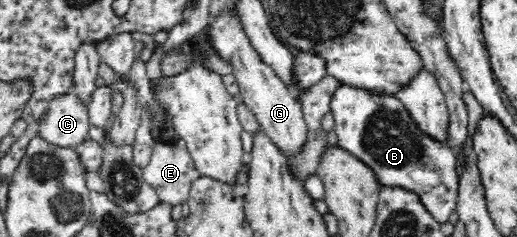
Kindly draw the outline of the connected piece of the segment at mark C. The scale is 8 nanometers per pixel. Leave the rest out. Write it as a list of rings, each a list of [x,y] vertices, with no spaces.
[[[77,92],[62,94],[50,103],[39,124],[39,135],[61,147],[75,147],[87,140],[91,123],[88,109]]]

